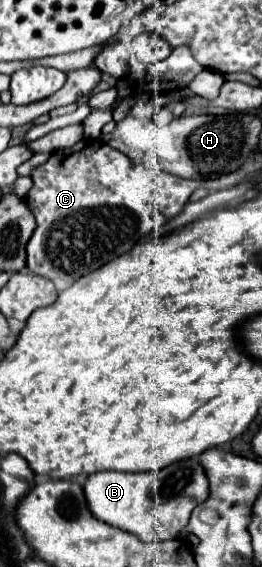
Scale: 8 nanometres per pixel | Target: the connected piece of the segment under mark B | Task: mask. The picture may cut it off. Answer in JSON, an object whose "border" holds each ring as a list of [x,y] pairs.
{"border":[[[193,456],[175,462],[161,472],[95,472],[95,476],[89,476],[83,484],[83,494],[89,512],[97,520],[129,532],[145,544],[153,544],[177,538],[177,534],[187,526],[193,508],[207,500],[207,476],[199,458]]]}

